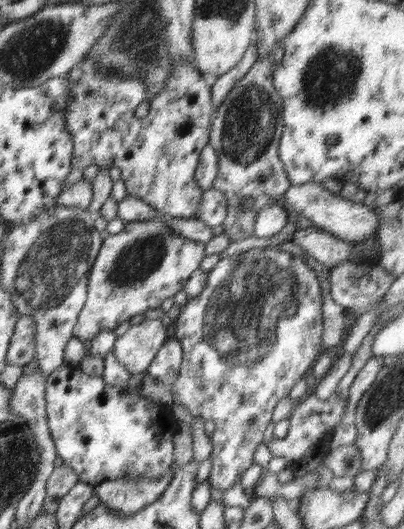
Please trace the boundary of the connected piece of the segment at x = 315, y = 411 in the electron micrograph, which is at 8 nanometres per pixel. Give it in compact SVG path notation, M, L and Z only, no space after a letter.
M308 392L301 400L295 403L289 416L290 427L288 433L280 439L273 439L268 442L267 448L272 456L283 456L293 464L299 462L301 457L321 444L327 444L334 428L342 421L347 412L347 396L333 393L328 400L319 400L313 392Z

